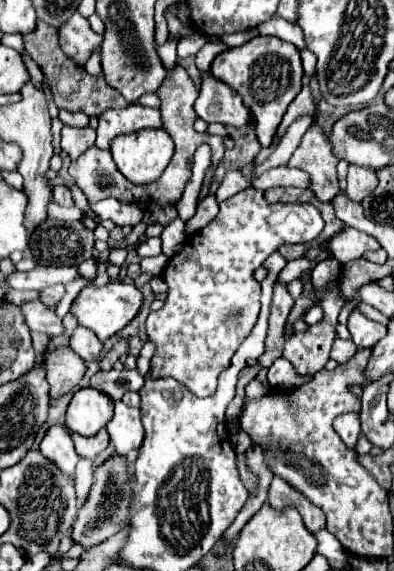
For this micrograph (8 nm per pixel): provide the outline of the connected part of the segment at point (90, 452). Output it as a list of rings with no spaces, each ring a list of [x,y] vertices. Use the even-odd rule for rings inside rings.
[[[67,430],[67,432],[69,432],[69,436],[71,436],[71,440],[73,440],[75,448],[77,448],[77,454],[79,454],[81,458],[89,458],[89,460],[97,458],[97,454],[99,454],[101,450],[105,450],[107,444],[109,444],[109,434],[107,434],[107,430],[101,430],[99,434],[91,436],[91,438],[79,436],[79,434],[71,432],[71,430]]]

